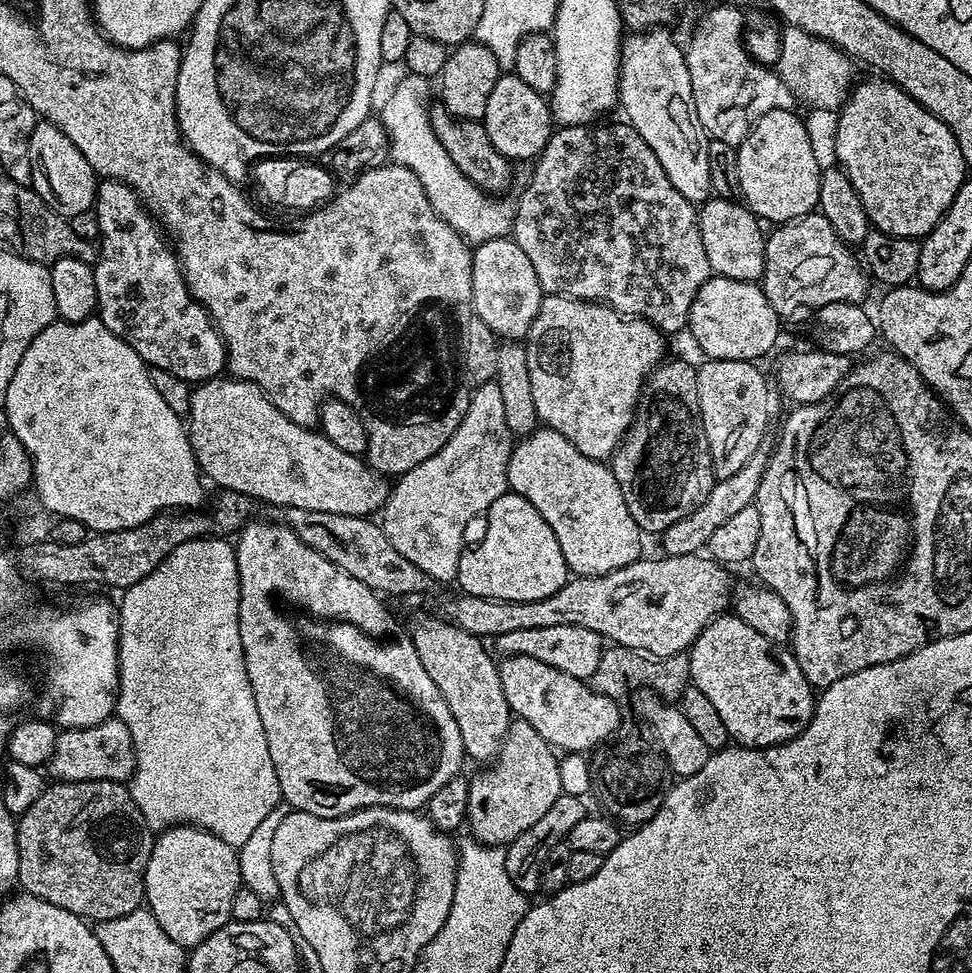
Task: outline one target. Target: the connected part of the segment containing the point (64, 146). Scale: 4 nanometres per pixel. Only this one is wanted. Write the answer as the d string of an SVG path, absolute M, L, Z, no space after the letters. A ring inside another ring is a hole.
M38 122L30 134L30 166L32 182L30 187L45 200L53 211L67 218L89 211L96 202L98 177L90 162L82 158L82 150L58 130L58 126Z

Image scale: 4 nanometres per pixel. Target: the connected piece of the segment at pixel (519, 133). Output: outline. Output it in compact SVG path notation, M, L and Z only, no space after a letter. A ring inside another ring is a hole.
M502 74L496 79L494 88L490 90L489 97L486 98L486 114L482 123L490 142L500 151L501 155L512 162L528 159L531 161L539 156L554 131L554 121L545 97L530 86L526 86L526 82L522 82L522 78L518 78L515 74Z

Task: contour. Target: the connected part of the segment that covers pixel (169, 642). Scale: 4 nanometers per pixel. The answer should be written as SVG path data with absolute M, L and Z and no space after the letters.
M201 538L187 540L176 547L167 558L146 578L123 589L124 596L118 603L120 625L120 687L116 694L115 715L126 726L136 752L134 771L130 777L130 791L141 817L149 829L163 830L187 822L189 825L212 832L222 842L237 850L260 828L260 823L272 812L276 803L281 803L280 787L270 762L270 750L266 742L266 730L262 730L262 718L258 718L258 706L254 702L254 690L246 674L246 658L242 650L242 634L238 626L238 602L240 601L240 575L236 565L236 550L224 540Z

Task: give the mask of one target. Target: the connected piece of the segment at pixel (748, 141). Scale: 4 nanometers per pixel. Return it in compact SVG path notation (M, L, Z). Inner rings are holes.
M772 108L769 112L762 113L761 116L759 113L759 115L755 117L752 127L749 128L746 138L737 147L735 183L738 185L739 195L740 192L744 195L744 197L742 197L743 203L751 208L761 221L767 222L767 220L772 220L771 222L783 222L786 220L793 220L799 216L804 216L808 212L817 211L819 204L816 203L820 200L820 164L816 161L816 152L812 149L812 140L808 137L807 126L804 125L794 113L787 112L784 108Z

